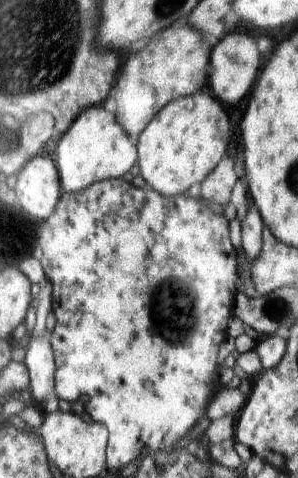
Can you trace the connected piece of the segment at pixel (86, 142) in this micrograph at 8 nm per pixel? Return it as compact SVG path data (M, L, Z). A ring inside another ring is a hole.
M96 106L86 108L72 123L70 129L63 135L57 137L59 145L53 159L56 163L60 187L62 192L78 193L94 185L96 182L121 178L125 173L138 163L135 139L129 138L116 121L114 113L106 112L103 107Z

